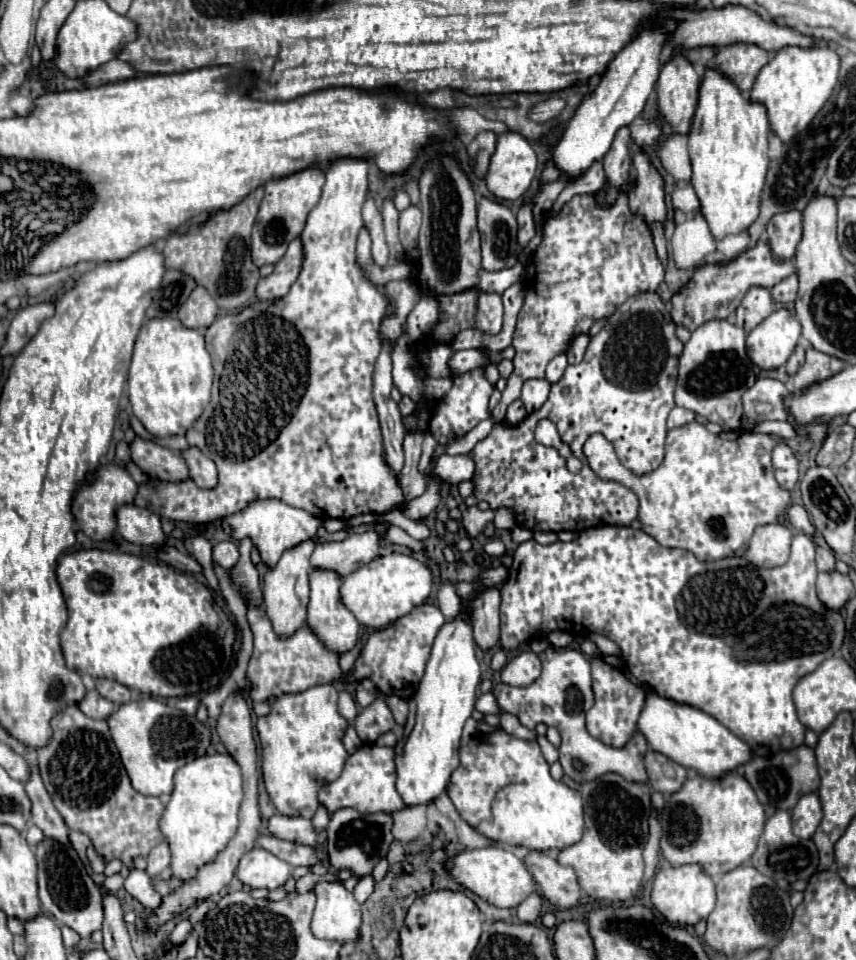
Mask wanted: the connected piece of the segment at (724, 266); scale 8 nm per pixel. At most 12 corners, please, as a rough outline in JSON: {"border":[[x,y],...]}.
{"border":[[768,243],[706,263],[672,295],[676,325],[728,319],[748,287],[794,273]]}

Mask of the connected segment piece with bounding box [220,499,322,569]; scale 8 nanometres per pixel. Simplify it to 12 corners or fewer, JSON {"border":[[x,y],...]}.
{"border":[[280,499],[222,517],[234,541],[252,539],[270,569],[312,539],[318,517]]}

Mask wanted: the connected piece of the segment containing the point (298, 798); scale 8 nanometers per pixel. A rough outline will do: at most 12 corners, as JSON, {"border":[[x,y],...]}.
{"border":[[314,685],[258,717],[280,815],[312,819],[348,753],[338,691]]}

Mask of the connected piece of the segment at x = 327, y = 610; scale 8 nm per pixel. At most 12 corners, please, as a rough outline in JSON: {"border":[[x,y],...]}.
{"border":[[312,569],[306,625],[334,653],[358,643],[342,579]]}

